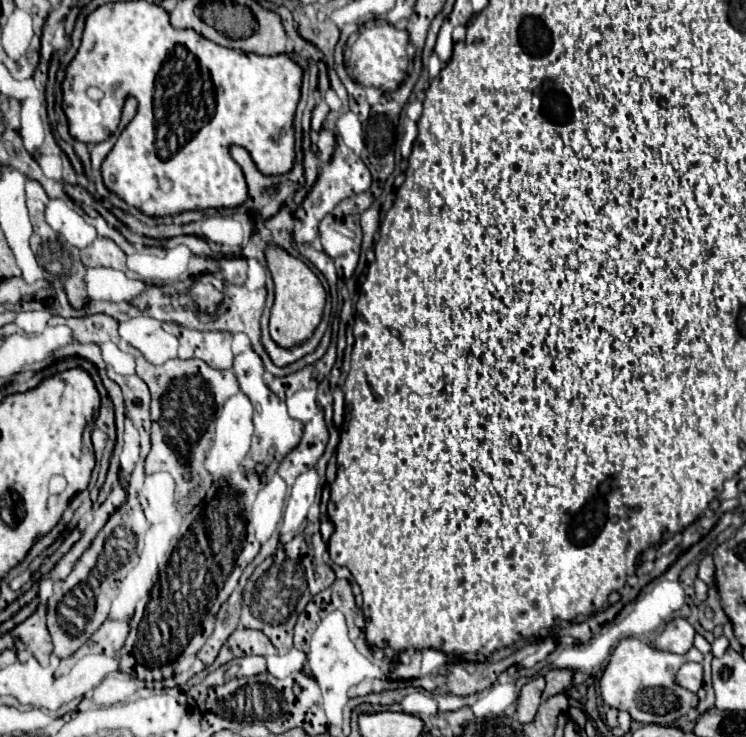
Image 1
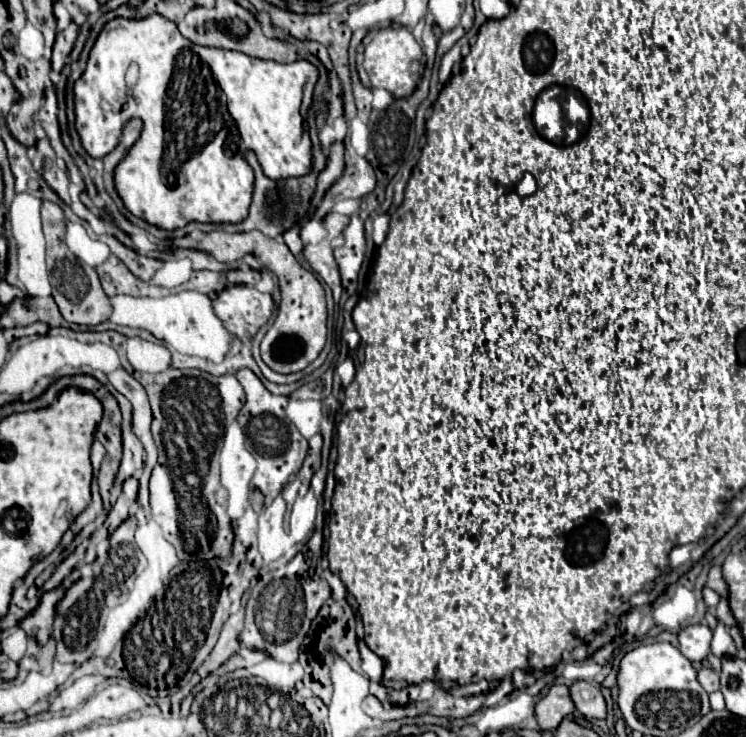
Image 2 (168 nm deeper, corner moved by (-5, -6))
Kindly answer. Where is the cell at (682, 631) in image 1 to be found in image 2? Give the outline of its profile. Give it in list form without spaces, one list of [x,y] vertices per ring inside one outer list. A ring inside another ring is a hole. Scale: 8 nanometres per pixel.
[[[697,624],[681,630],[679,634],[679,650],[693,662],[701,662],[709,654],[711,644],[711,628],[707,624]]]

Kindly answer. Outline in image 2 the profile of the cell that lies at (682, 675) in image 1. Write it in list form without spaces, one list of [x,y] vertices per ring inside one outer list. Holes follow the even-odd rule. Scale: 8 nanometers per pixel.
[[[701,668],[699,670],[699,682],[707,692],[715,692],[719,690],[719,674],[711,668]]]

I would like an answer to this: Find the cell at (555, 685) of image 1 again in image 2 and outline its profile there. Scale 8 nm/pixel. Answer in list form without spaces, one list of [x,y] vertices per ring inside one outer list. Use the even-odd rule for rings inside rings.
[[[573,682],[569,690],[571,690],[571,698],[577,712],[583,714],[587,720],[603,720],[607,716],[607,702],[597,684]]]

